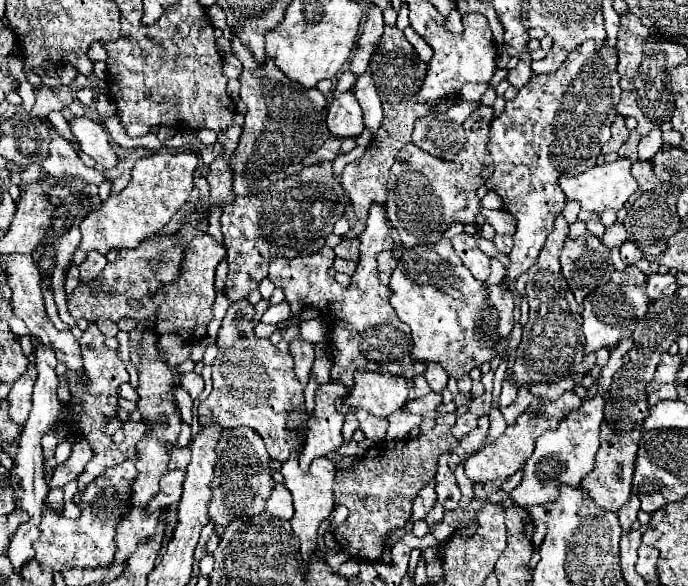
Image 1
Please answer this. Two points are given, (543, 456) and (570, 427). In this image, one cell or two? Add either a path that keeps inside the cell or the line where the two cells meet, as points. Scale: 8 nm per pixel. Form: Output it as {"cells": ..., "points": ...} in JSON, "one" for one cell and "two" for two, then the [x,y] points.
{"cells":"one","points":[[559,439]]}

